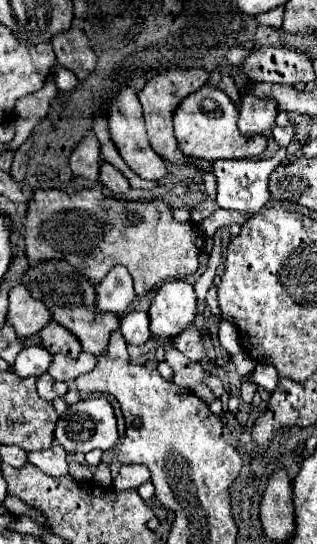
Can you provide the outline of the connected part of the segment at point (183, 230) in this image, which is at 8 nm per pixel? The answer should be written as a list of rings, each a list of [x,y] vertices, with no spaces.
[[[37,190],[33,200],[27,208],[27,222],[25,222],[25,250],[29,262],[39,262],[47,258],[65,258],[71,262],[85,278],[93,284],[99,284],[105,274],[113,266],[127,266],[133,276],[137,296],[145,296],[155,288],[155,284],[173,280],[173,278],[187,278],[199,268],[199,254],[201,254],[201,236],[203,232],[189,230],[189,224],[181,224],[173,218],[171,206],[157,198],[157,200],[119,200],[105,196],[101,190],[81,190],[75,194],[65,194],[63,190]]]

